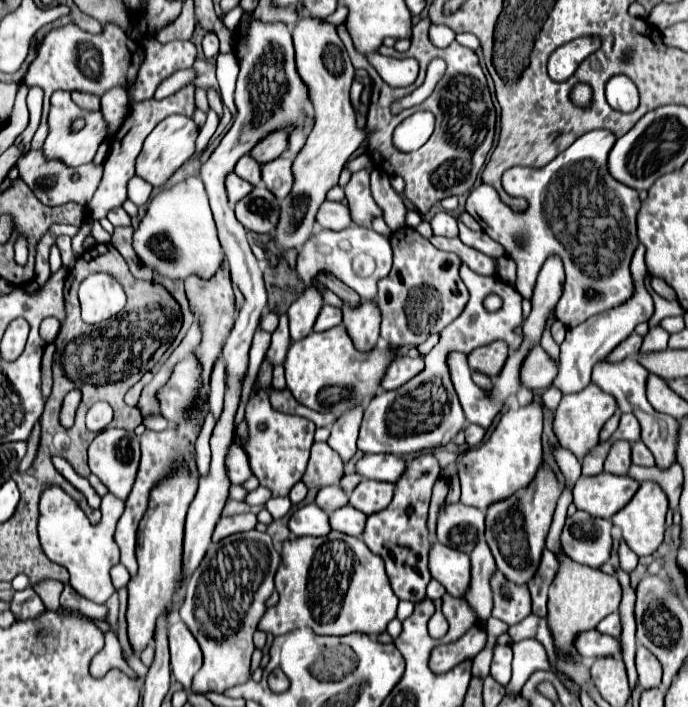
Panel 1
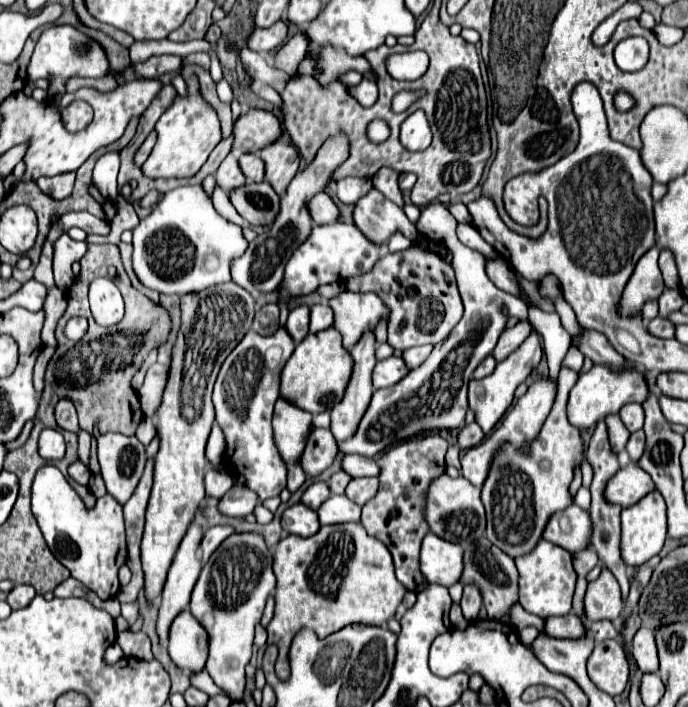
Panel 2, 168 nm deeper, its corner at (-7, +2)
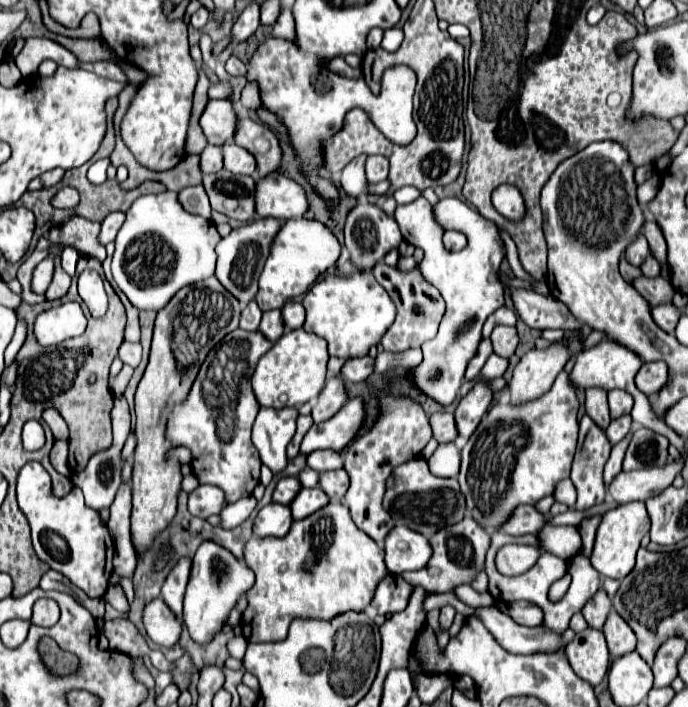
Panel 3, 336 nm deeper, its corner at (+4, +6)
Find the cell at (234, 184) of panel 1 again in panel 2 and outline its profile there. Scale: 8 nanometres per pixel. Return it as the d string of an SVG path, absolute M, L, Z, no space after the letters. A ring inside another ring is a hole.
M229 154L223 164L217 168L215 172L215 178L217 178L217 184L223 188L223 190L233 190L237 186L243 186L247 180L243 178L243 172L239 170L239 164L237 164L237 158L233 154Z

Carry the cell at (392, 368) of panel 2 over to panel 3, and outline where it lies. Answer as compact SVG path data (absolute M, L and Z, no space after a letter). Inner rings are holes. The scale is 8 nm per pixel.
M352 358L342 366L342 376L350 382L364 382L364 378L370 378L374 374L374 358Z

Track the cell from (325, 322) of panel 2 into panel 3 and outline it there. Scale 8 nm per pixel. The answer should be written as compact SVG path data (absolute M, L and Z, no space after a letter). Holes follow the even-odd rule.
M286 302L282 308L282 318L286 324L286 330L296 330L304 326L306 320L306 308L300 302Z

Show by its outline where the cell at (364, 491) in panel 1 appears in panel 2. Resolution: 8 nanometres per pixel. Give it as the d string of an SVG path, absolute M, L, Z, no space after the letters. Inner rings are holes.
M353 478L353 480L347 484L345 496L347 496L349 500L353 500L355 504L363 506L365 502L369 502L369 500L375 496L377 486L379 486L377 478Z

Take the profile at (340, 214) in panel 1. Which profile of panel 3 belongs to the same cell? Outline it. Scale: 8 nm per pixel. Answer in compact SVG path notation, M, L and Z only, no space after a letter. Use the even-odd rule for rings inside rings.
M272 172L268 178L256 180L256 210L260 216L302 218L308 212L308 198L300 184Z

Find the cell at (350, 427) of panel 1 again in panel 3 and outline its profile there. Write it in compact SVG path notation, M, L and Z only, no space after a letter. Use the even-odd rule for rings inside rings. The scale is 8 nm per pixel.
M334 376L330 380L326 380L324 390L320 392L314 408L312 408L312 418L316 424L330 420L348 400L348 392L346 392L346 384L342 376Z

